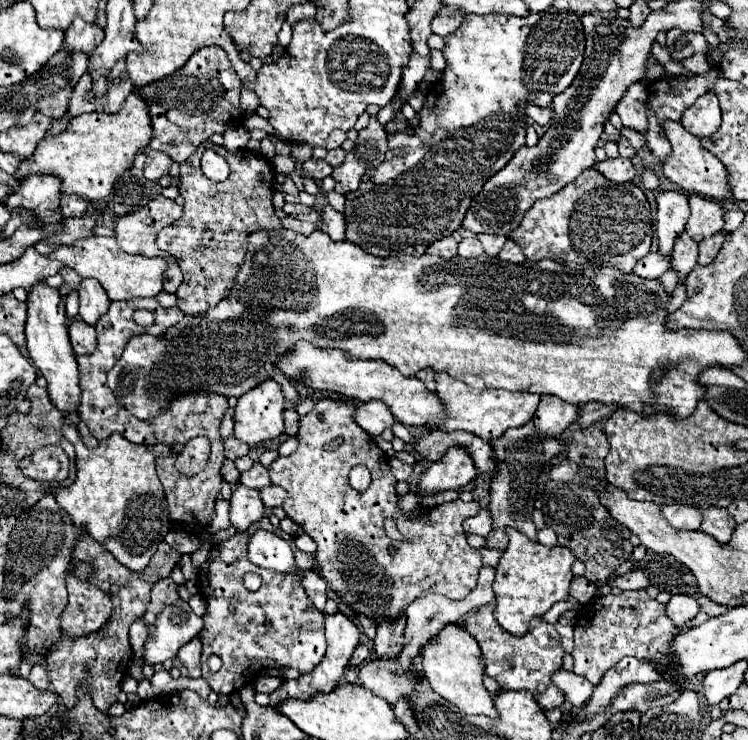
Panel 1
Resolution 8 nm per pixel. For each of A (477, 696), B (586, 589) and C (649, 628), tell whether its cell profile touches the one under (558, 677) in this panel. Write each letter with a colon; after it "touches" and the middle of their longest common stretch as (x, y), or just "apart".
A: apart
B: apart
C: touches (583, 677)

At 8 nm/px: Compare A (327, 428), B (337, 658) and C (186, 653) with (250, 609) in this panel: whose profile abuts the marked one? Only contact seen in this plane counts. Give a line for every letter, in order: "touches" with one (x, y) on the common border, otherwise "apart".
A: touches (314, 562)
B: touches (326, 647)
C: touches (200, 655)

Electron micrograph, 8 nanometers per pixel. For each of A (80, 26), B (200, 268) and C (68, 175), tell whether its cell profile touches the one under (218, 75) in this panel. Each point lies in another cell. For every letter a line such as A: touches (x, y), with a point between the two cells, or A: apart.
A: apart
B: touches (194, 151)
C: touches (149, 115)

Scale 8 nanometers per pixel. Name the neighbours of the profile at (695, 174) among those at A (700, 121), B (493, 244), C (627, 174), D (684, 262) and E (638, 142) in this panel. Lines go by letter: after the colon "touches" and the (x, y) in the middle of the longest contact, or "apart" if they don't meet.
A: touches (689, 131)
B: apart
C: apart
D: apart
E: apart

